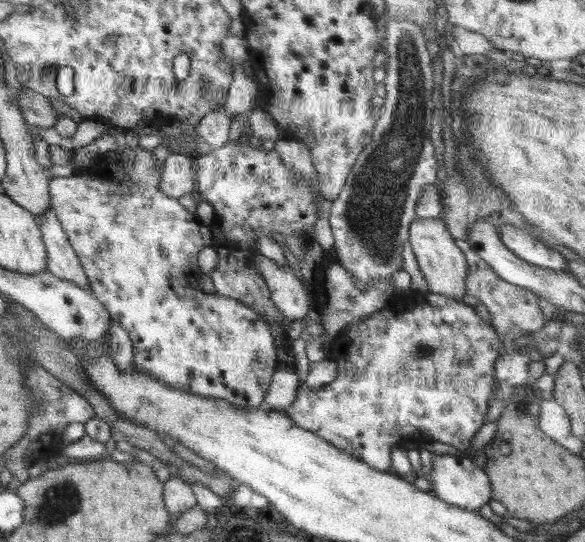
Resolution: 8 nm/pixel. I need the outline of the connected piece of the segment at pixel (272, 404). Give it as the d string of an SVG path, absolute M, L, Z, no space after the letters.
M288 370L288 373L275 374L271 378L263 406L267 410L278 410L279 408L286 410L290 404L293 404L298 387L299 378L292 370Z

